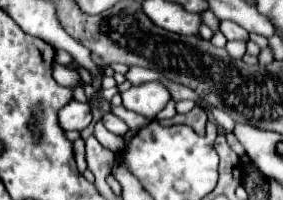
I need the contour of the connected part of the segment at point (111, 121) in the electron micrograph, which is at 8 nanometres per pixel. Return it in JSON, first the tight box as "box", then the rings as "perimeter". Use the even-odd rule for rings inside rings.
{"box":[103,112,127,134],"perimeter":[[[107,112],[107,114],[103,116],[103,124],[105,124],[107,130],[113,132],[113,134],[125,134],[125,132],[127,132],[127,124],[125,124],[121,118],[117,118],[113,112]]]}

